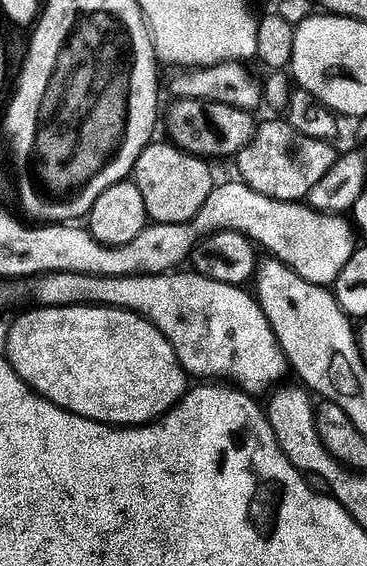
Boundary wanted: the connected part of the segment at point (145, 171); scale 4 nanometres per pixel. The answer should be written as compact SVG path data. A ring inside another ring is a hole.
M171 142L147 144L136 163L134 182L142 190L149 221L157 224L189 223L201 210L214 187L211 163Z

